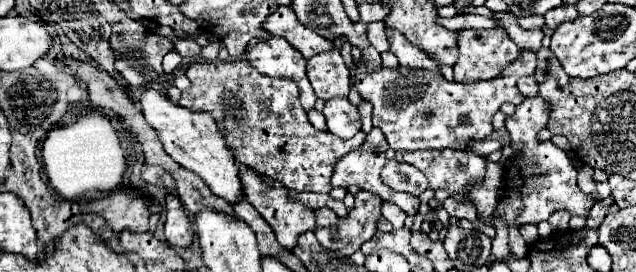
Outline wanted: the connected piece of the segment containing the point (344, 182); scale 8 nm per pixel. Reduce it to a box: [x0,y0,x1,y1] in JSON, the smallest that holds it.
[331,128,419,214]

